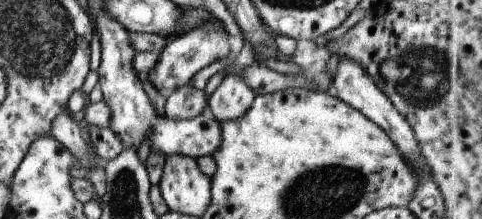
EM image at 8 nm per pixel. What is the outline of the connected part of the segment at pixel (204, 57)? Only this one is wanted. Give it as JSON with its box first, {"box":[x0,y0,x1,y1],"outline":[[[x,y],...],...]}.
{"box":[148,18,230,89],"outline":[[[215,18],[204,25],[170,39],[160,53],[156,69],[148,73],[148,81],[158,89],[176,89],[186,85],[200,69],[230,54],[230,35],[224,25]]]}

